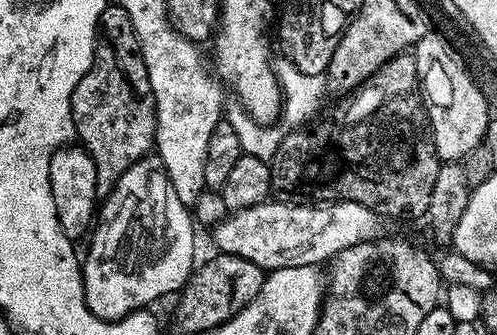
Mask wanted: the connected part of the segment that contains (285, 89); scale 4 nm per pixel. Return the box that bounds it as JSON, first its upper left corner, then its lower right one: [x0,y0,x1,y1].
[224,60,328,162]

